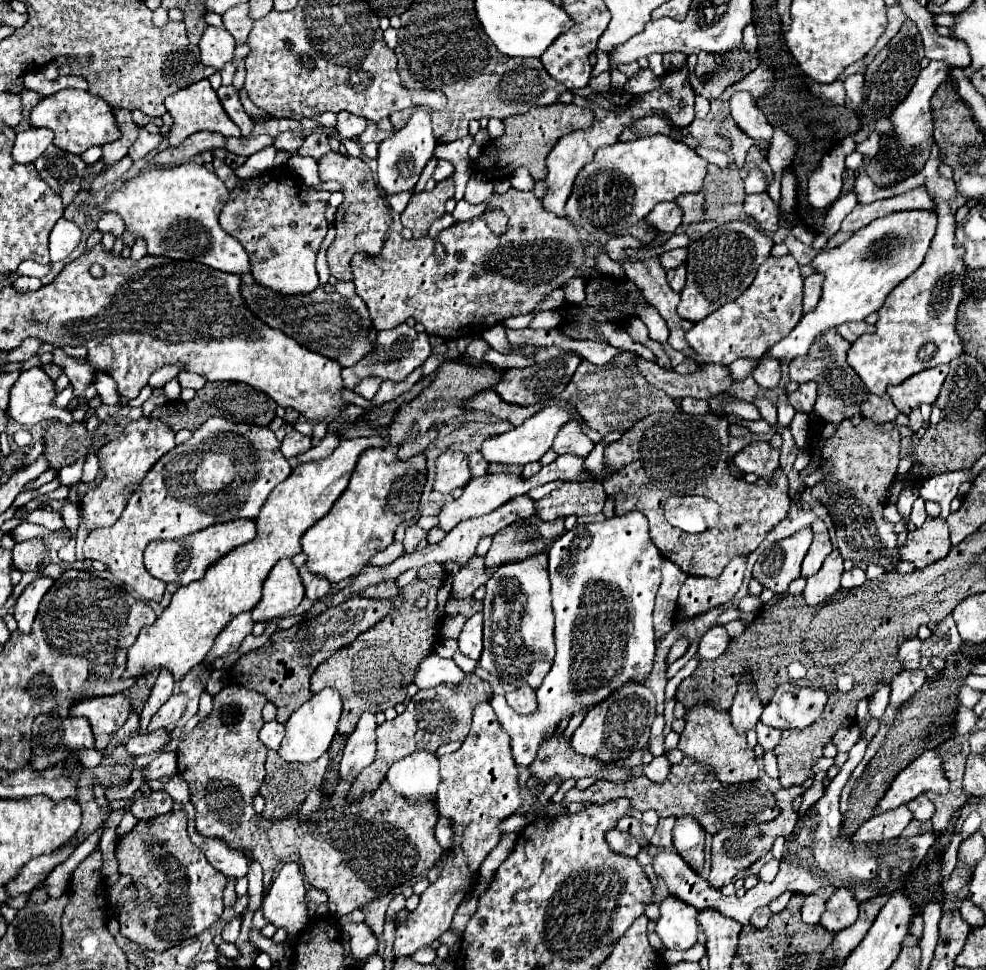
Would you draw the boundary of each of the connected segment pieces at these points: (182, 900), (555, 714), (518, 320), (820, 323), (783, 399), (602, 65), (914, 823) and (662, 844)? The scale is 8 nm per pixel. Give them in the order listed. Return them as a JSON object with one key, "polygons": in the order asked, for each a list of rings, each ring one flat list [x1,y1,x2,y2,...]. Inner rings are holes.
{"polygons":[[[173,810,153,818,153,822,137,822,137,826,117,842,117,860,119,872,131,874,133,884,139,890,139,896,121,908,117,918,121,934,129,940,155,950,157,938,157,948,167,950,193,934,201,934,221,918,225,876,217,872,207,862,201,848,191,842,185,810],[147,838,157,840,159,844,145,848]],[[629,512,613,516,603,522,577,524,573,530,559,536,547,552,549,556,549,578,553,594,555,614,555,646,557,654,549,674,539,686,539,708,529,716,517,716,505,702,503,696,493,696,493,706,501,728,511,738,513,760,517,766,529,766,535,758,537,746,545,736,557,730,557,726,585,706,595,706,605,700,613,690,627,682,643,682,651,672,655,656,653,638,653,600,657,586,661,584,661,552,649,538,649,522,641,512]],[[535,314,513,316,513,318,507,318,507,320,503,322,503,326,505,326,505,328,525,328,525,326,529,326,529,322,533,320,533,316,535,316]],[[931,210,891,212,857,230,841,246,819,252,811,266,817,274,823,274,825,280,815,310,803,314,799,324,783,340,771,346,763,358,775,358,783,364,807,356,809,346,825,330,845,322,861,322,871,312,877,312,883,306,887,294,923,264,923,258,935,236,935,226,937,216]],[[785,390,785,393,780,397,777,404,778,427,776,433,780,435,782,434,786,424,789,424,792,421,796,413,795,409,788,403,787,398,788,393]],[[597,49,595,52,597,54,597,62,593,66,593,70,591,73,592,77,598,76,599,74,601,74,604,71,610,70,607,53,602,52,599,49]],[[911,820,909,822,909,826,907,826,907,830,903,832,903,836,915,836,915,834,923,834,923,832,927,832,927,830,931,830,931,822,927,820,927,822,921,822,921,820]],[[663,818,659,820,657,828,655,828,655,834,651,838,651,844,657,846,657,848,671,848,671,830,673,830,673,824,675,824,675,818]]]}

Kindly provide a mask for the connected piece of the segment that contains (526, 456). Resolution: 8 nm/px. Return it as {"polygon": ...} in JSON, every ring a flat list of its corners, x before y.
{"polygon":[[553,406,553,408,545,408,541,412,537,412,535,416,527,418,521,426,499,434,499,436,489,436,483,440,481,444,481,454,485,458,485,462,489,464,519,464,525,466,529,462,537,462,553,444,553,438,557,434,557,430,569,420,569,410]]}

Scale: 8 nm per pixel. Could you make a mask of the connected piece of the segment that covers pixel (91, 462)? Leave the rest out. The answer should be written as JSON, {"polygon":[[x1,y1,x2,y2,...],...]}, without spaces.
{"polygon":[[93,454,93,456,89,456,89,458,85,460,81,482,93,482,93,480,95,480,95,476,97,476,97,456]]}

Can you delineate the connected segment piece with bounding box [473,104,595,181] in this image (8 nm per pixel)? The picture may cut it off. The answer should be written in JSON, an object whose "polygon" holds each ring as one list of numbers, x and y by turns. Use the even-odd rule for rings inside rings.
{"polygon":[[551,104,541,108,531,108,525,114,509,116,503,120,505,134,497,140,493,140,489,146,483,148,483,154,479,158,479,168,473,168,477,172,483,172,491,181,509,177,515,168,527,166,533,180,545,178,545,158,549,150,557,144,557,140,573,130,589,128,595,120,595,112,589,108,579,108,575,104]]}

